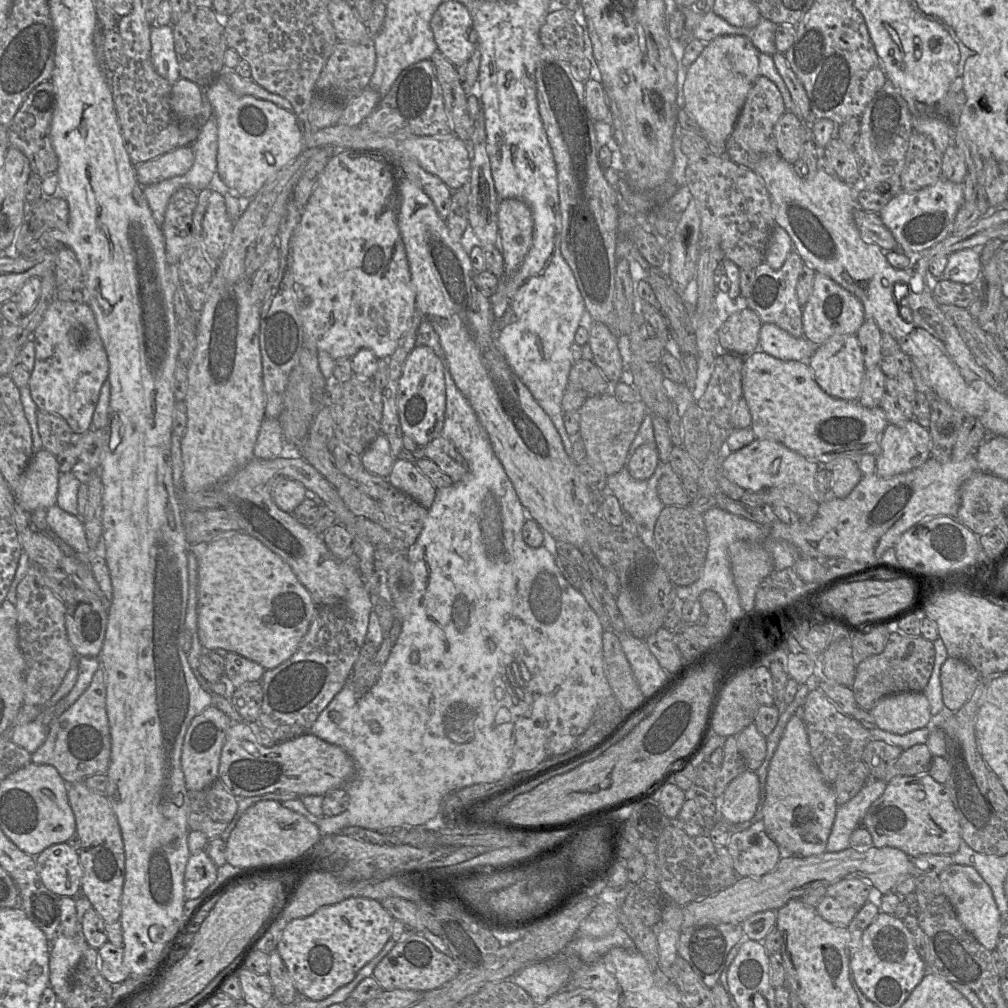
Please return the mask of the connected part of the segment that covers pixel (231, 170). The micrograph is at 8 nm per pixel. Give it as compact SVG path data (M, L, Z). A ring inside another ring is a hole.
M223 75L204 89L204 96L218 128L217 177L240 197L254 198L270 179L304 150L293 112L269 101L235 93Z

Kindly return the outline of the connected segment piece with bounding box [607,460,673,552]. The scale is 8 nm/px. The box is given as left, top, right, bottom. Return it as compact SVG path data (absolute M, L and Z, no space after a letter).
M660 460L654 474L646 480L634 479L627 466L607 478L611 494L617 497L622 509L632 516L639 537L652 552L655 548L655 525L665 507L658 497L657 485L660 478L671 471L670 464Z

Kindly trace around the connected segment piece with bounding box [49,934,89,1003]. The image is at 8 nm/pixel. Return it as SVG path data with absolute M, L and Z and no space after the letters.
M58 934L51 943L49 985L60 1003L67 998L70 977L88 946L81 934L72 937Z

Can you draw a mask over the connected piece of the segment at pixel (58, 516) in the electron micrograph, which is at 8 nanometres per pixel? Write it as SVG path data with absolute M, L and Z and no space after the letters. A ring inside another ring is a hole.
M55 504L47 510L47 524L51 533L63 540L78 555L88 555L90 548L80 517L65 512Z

